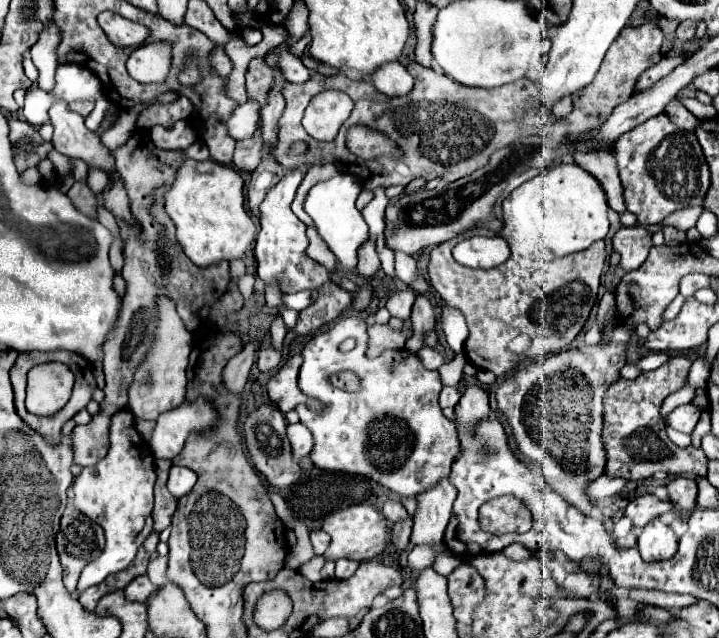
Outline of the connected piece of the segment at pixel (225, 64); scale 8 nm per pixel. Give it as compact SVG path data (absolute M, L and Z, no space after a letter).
M216 45L209 56L209 62L211 70L221 76L228 76L233 68L230 59L224 52L223 45Z

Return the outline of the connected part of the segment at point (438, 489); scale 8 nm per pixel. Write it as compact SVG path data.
M441 479L431 489L417 495L417 513L413 517L413 533L411 541L415 545L421 543L439 543L443 539L445 527L451 519L451 507L457 497L457 489L449 483L449 479Z

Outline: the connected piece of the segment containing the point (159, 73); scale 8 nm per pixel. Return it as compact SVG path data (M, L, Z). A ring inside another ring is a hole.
M145 43L133 51L127 61L129 75L139 83L161 83L165 81L171 65L169 43Z

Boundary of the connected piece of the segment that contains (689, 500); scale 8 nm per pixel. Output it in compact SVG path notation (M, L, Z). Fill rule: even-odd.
M675 479L667 485L671 501L681 511L693 511L697 507L697 483L693 479Z

